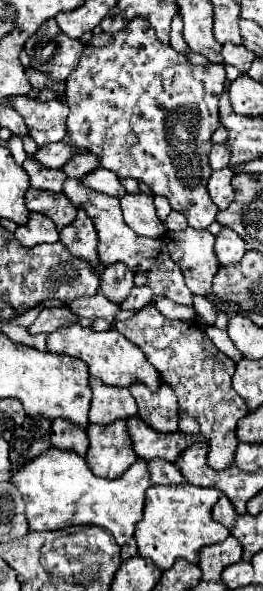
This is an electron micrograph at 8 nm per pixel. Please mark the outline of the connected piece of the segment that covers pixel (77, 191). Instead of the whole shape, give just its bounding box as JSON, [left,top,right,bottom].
[63,178,193,306]

